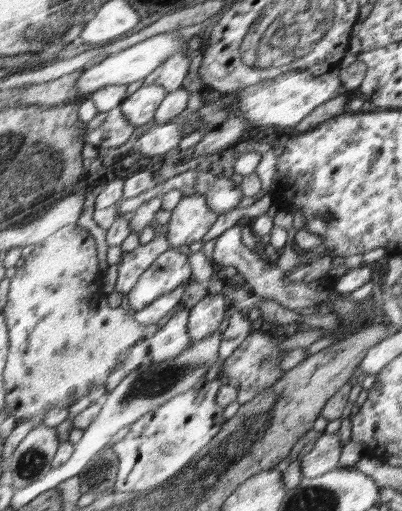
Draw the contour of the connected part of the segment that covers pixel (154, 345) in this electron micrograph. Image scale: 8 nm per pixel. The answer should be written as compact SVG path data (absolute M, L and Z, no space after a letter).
M182 308L148 336L148 361L161 363L179 359L193 343L188 336L188 315L190 310Z

